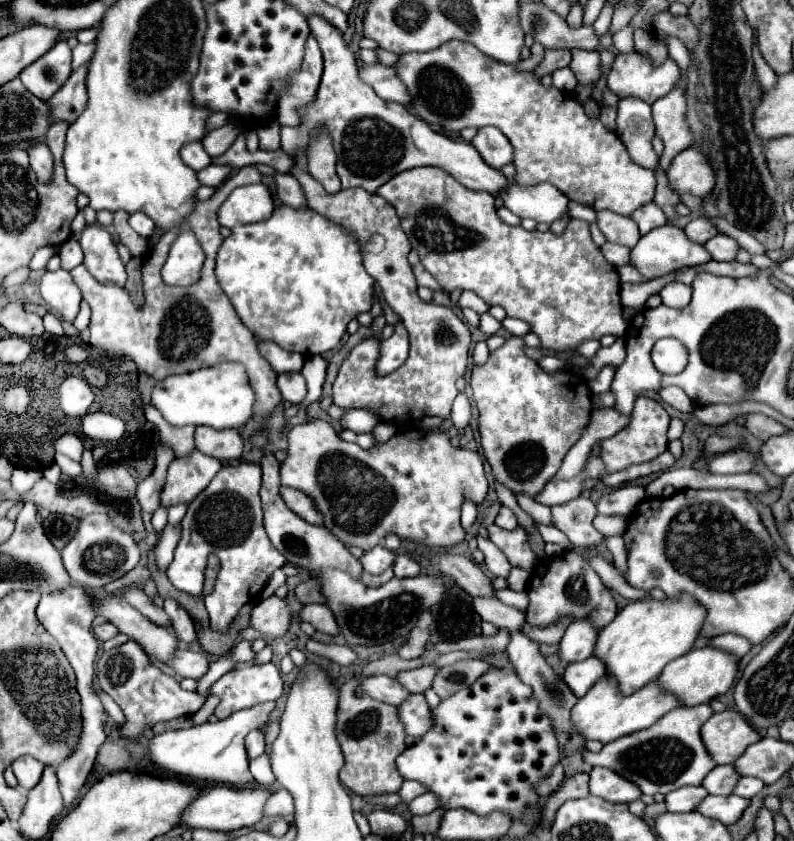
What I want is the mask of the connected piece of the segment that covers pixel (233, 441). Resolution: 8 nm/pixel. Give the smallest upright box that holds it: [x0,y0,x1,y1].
[194,426,244,460]

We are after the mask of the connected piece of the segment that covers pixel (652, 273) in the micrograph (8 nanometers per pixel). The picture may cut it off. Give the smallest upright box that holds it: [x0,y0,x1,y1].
[632,224,712,280]

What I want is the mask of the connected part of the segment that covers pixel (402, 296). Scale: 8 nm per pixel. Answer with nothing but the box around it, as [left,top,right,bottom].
[292,168,470,422]

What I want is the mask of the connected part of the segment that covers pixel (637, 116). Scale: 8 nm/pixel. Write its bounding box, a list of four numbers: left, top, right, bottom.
[616,96,658,168]

